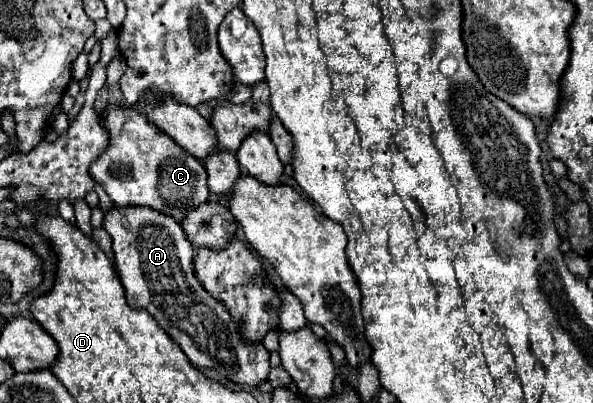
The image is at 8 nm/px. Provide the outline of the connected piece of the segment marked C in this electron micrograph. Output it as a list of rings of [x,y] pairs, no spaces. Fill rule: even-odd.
[[[108,104],[102,110],[102,126],[108,130],[110,142],[100,158],[90,164],[88,172],[102,184],[116,206],[148,206],[180,222],[190,210],[196,210],[208,200],[206,168],[152,122],[148,124],[148,118],[142,112]]]

